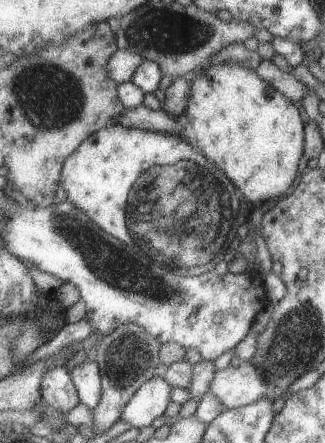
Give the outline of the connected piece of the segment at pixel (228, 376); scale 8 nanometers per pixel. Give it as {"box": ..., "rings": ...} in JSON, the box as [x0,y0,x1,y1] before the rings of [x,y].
{"box":[210,361,270,409],"rings":[[[244,361],[236,368],[229,365],[224,370],[216,370],[214,380],[210,382],[210,392],[225,409],[234,409],[253,404],[267,396],[270,390],[252,361]]]}

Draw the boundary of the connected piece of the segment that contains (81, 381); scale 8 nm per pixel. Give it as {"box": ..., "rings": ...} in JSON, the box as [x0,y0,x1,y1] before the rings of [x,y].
{"box":[72,359,103,411],"rings":[[[88,359],[72,370],[72,377],[76,382],[82,403],[91,411],[99,407],[103,396],[103,376],[99,365]]]}

